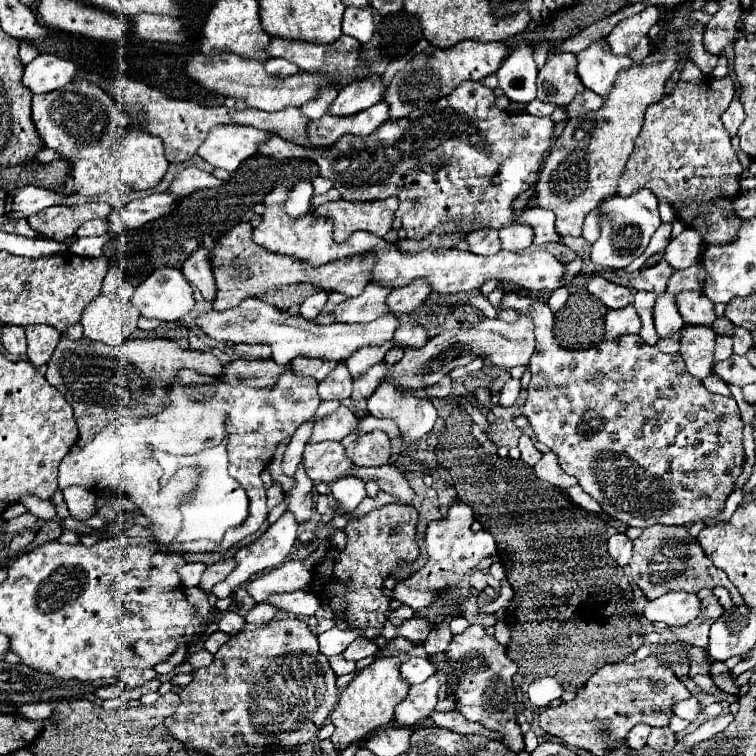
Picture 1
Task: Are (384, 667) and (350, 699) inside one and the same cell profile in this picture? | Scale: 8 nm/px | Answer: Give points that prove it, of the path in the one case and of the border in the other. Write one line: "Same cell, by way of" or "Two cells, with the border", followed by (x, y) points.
Same cell, by way of (364, 694)

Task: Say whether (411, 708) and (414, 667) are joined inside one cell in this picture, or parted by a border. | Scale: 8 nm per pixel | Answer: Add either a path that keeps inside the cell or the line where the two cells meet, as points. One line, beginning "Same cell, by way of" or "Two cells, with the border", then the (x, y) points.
Two cells, with the border (410, 687), (414, 686), (415, 684), (422, 684), (423, 682), (425, 682), (425, 680), (428, 680), (432, 675), (434, 675)

